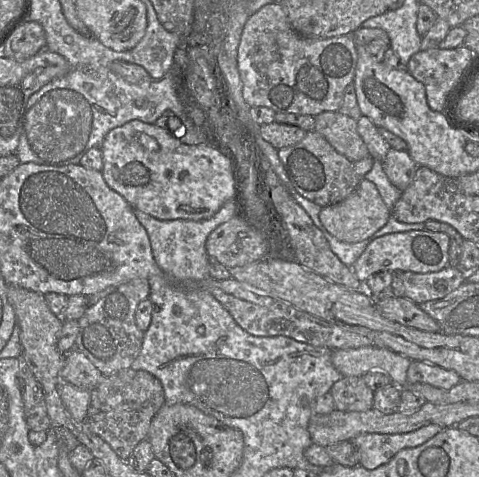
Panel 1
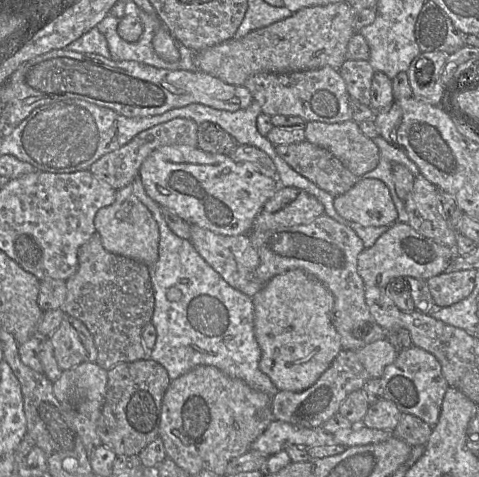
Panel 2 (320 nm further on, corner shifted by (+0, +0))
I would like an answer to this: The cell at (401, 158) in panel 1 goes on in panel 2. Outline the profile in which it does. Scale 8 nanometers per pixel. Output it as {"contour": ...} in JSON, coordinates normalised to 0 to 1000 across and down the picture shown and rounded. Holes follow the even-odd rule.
{"contour":[[[881,365],[866,369],[843,430],[854,453],[852,470],[866,484],[950,526],[956,486],[935,472],[921,447],[914,396]]]}

